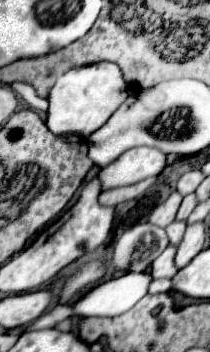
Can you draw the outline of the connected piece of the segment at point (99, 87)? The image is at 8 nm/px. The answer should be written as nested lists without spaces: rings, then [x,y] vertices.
[[[100,61],[86,67],[74,67],[56,79],[56,85],[50,89],[48,95],[48,119],[46,127],[54,135],[90,135],[100,129],[106,119],[126,101],[126,83],[122,71],[116,63]]]

